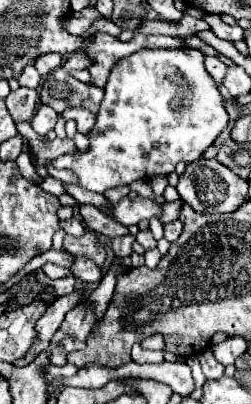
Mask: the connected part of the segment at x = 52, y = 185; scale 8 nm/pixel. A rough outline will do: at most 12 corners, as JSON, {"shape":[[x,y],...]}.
{"shape":[[42,179],[40,187],[56,197],[64,193],[62,181]]}

